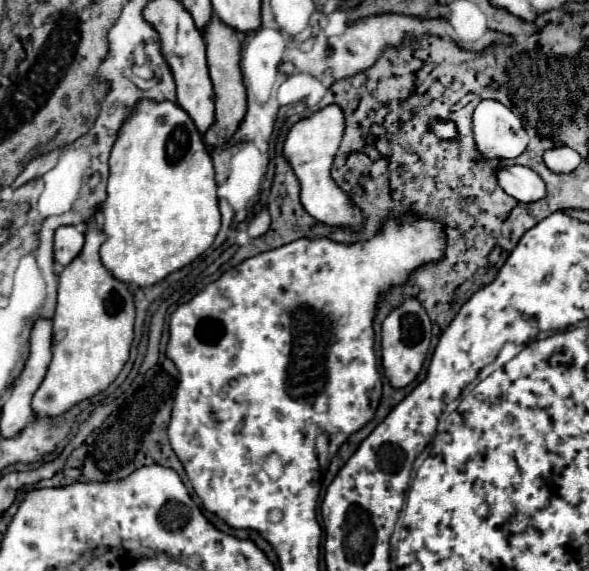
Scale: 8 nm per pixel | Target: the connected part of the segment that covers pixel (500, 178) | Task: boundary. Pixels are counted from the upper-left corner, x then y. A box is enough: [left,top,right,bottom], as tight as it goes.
[497,165,547,203]

